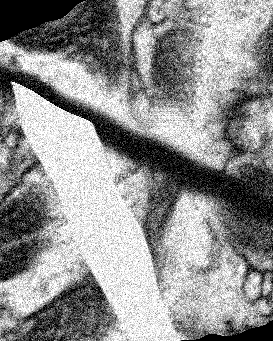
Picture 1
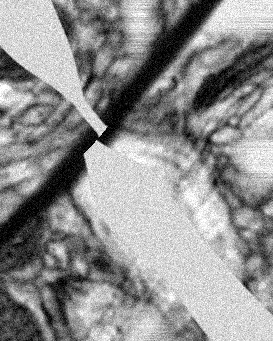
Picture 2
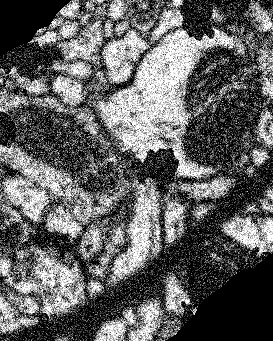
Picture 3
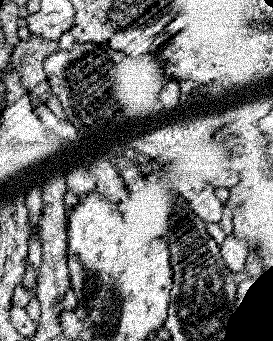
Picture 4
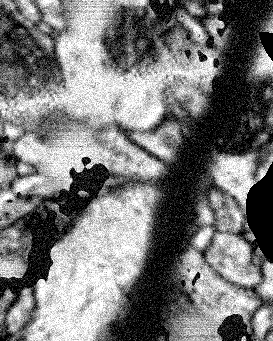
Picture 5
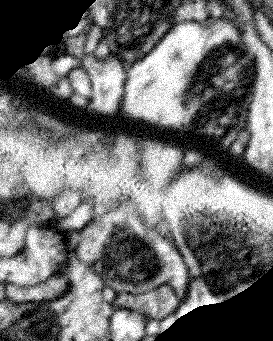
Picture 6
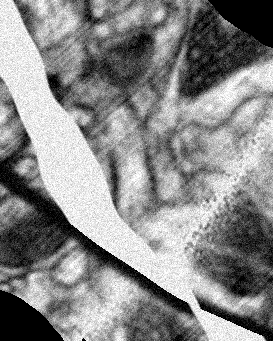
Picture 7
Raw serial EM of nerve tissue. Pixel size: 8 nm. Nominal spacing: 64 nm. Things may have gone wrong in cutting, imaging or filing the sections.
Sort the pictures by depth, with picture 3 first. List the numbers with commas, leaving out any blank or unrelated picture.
3, 7, 6, 1, 5, 4, 2

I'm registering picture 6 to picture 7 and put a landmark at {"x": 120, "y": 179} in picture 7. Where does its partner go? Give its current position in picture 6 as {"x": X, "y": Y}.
{"x": 145, "y": 160}

